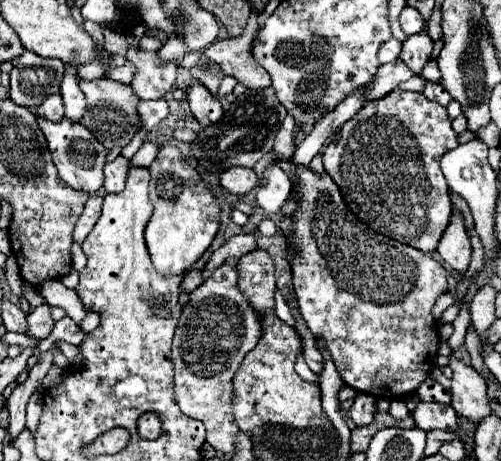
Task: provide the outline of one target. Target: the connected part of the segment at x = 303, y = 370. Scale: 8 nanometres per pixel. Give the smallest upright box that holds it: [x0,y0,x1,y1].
[294,354,318,383]

